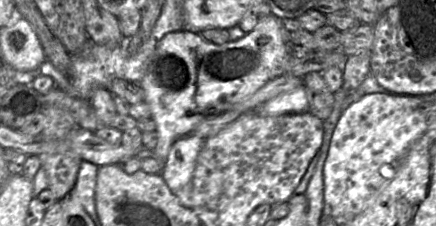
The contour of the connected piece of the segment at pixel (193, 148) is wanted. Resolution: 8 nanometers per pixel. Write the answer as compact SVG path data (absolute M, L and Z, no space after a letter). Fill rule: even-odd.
M187 134L177 138L163 163L161 177L185 207L191 208L192 177L204 138Z

